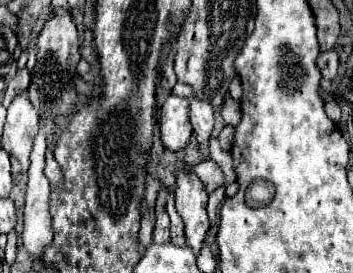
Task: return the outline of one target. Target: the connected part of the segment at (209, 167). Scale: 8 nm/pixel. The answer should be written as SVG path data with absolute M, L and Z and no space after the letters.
M202 161L202 163L194 165L194 173L202 179L208 193L212 193L216 187L226 185L224 183L224 173L218 167L218 163L214 163L214 161Z

